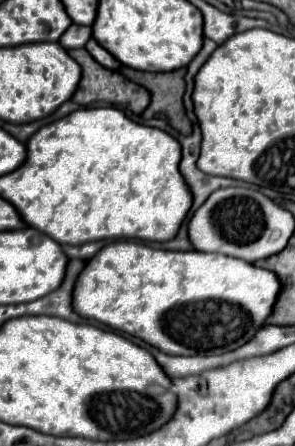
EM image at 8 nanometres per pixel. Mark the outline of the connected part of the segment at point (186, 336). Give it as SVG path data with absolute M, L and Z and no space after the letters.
M113 241L95 253L79 273L73 305L81 317L97 319L111 329L129 333L163 353L219 355L245 345L265 325L275 293L279 293L275 273L267 273L267 269L243 259L201 251L163 251L135 241Z

